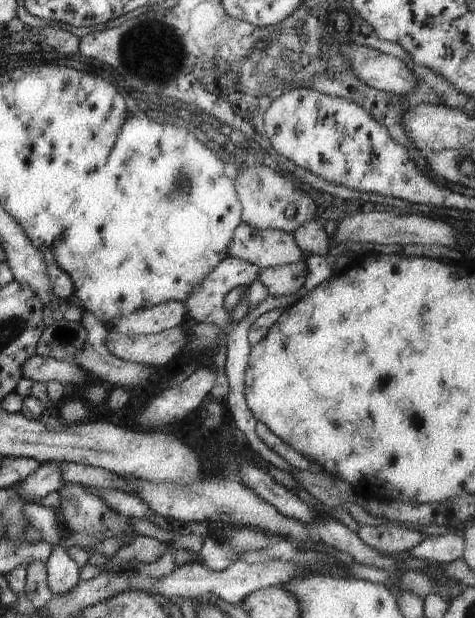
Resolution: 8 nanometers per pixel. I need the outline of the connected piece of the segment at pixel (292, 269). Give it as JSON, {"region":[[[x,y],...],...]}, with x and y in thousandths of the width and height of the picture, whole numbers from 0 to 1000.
{"region":[[[638,419],[623,426],[545,435],[541,453],[562,466],[566,477],[608,481],[640,460],[644,430]]]}

